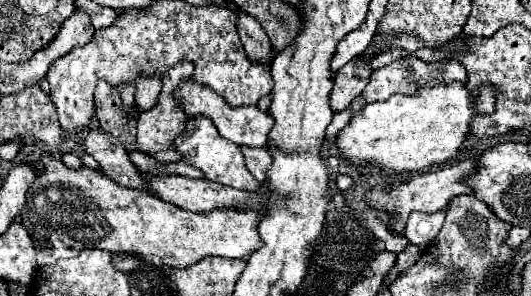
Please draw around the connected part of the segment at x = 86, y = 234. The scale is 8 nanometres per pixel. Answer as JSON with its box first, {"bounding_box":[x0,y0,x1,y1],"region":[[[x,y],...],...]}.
{"bounding_box":[20,157,262,267],"region":[[[40,157],[42,169],[38,171],[34,183],[28,189],[26,203],[20,211],[20,223],[26,227],[34,241],[36,261],[40,267],[54,265],[58,259],[78,257],[82,249],[102,249],[110,253],[128,253],[142,259],[154,267],[190,267],[206,255],[218,255],[228,259],[244,259],[262,243],[258,237],[258,221],[262,213],[258,211],[242,211],[242,209],[214,209],[210,213],[194,213],[186,209],[178,209],[176,205],[166,205],[166,201],[158,201],[158,197],[122,187],[114,183],[110,177],[96,169],[80,167],[68,169],[60,159]]]}

